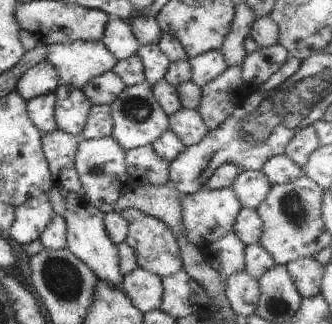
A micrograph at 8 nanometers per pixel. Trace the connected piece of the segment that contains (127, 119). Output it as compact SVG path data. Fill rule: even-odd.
M145 80L142 83L125 87L123 92L109 105L112 118L111 136L126 150L150 145L170 128L166 112L157 102L152 86Z

